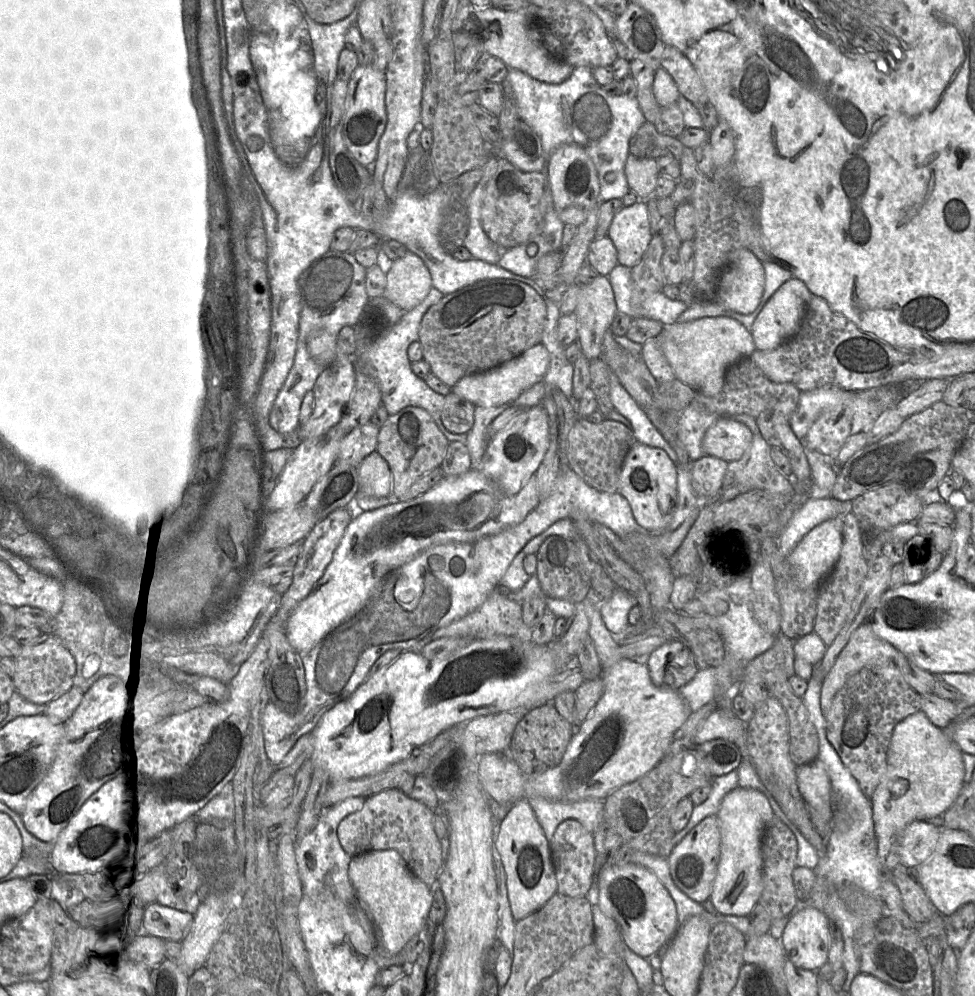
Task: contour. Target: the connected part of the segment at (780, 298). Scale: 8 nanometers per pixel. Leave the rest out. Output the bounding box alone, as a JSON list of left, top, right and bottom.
[751,277,812,351]

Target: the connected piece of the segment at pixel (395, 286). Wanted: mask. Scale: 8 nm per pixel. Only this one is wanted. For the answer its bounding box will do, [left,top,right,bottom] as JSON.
[384,251,433,311]

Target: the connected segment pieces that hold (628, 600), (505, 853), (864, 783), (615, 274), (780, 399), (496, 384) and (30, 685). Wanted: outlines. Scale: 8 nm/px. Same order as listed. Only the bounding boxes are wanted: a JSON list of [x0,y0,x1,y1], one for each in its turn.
[[599,588,638,633],[495,799,557,921],[826,664,921,798],[608,264,687,325],[695,356,801,420],[451,342,550,408],[13,634,76,705]]

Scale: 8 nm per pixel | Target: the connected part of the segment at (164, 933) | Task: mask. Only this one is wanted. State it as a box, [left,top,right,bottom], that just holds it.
[142,903,194,942]

